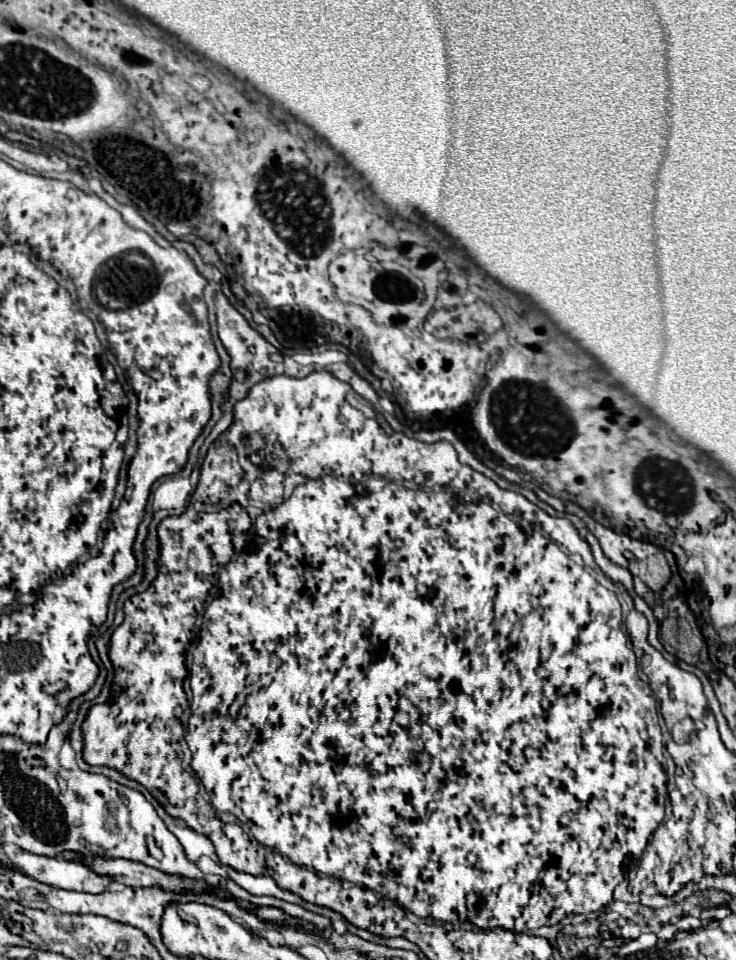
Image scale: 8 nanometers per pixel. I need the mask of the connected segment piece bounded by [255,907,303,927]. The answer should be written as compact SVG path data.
M259 907L255 909L255 913L263 919L263 921L277 921L277 923L287 923L287 925L303 925L299 919L289 919L281 909L273 909L273 907Z

